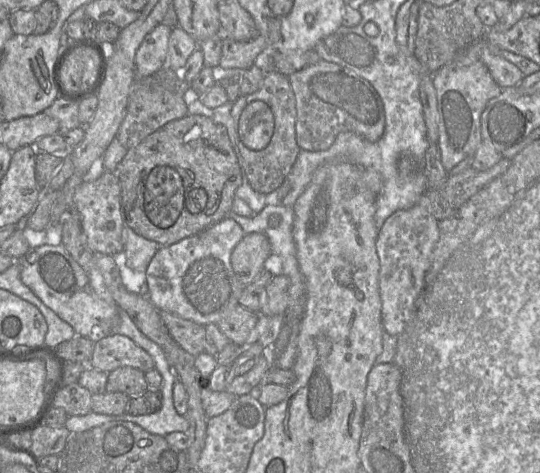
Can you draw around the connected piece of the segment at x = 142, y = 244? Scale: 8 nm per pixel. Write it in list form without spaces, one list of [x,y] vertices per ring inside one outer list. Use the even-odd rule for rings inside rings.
[[[125,226],[123,228],[123,244],[125,254],[125,265],[132,271],[145,272],[149,263],[151,262],[153,256],[159,249],[159,245],[153,241],[147,240],[139,235],[137,235],[129,227]]]

